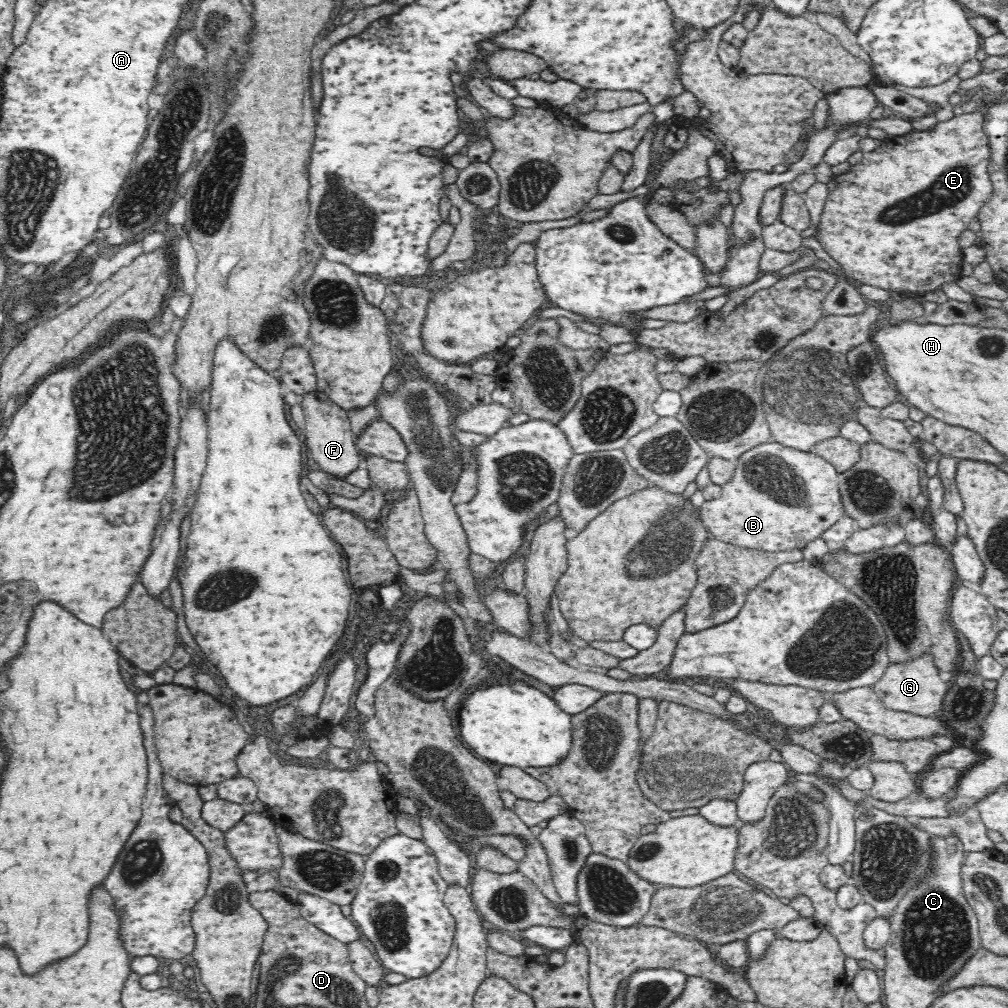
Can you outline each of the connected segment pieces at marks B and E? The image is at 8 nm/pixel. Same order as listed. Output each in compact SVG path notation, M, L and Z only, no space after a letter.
M772 440L758 444L736 460L732 480L721 486L719 497L703 502L700 519L712 536L737 547L780 552L803 549L846 516L838 484L839 472L813 450L800 451Z
M974 110L971 113L954 115L946 121L938 120L934 127L926 131L913 130L904 136L888 135L873 152L864 153L860 164L851 166L845 174L833 175L832 179L827 183L829 194L824 211L820 216L820 224L815 237L822 245L822 248L840 266L842 271L838 272L838 274L841 279L847 280L857 287L870 285L886 291L900 292L905 297L916 296L921 299L928 293L941 289L944 284L956 282L963 267L962 247L958 237L962 232L970 228L971 223L977 219L980 210L986 206L992 196L992 182L988 178L988 162L992 158L992 150L990 150L989 138L983 131L984 119L984 113Z

